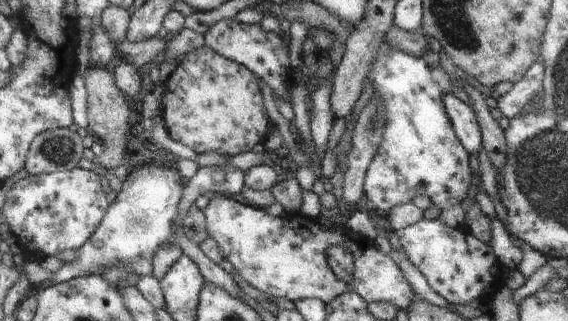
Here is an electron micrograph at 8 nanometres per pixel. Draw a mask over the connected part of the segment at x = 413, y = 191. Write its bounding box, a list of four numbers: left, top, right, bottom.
[363,42,473,214]

